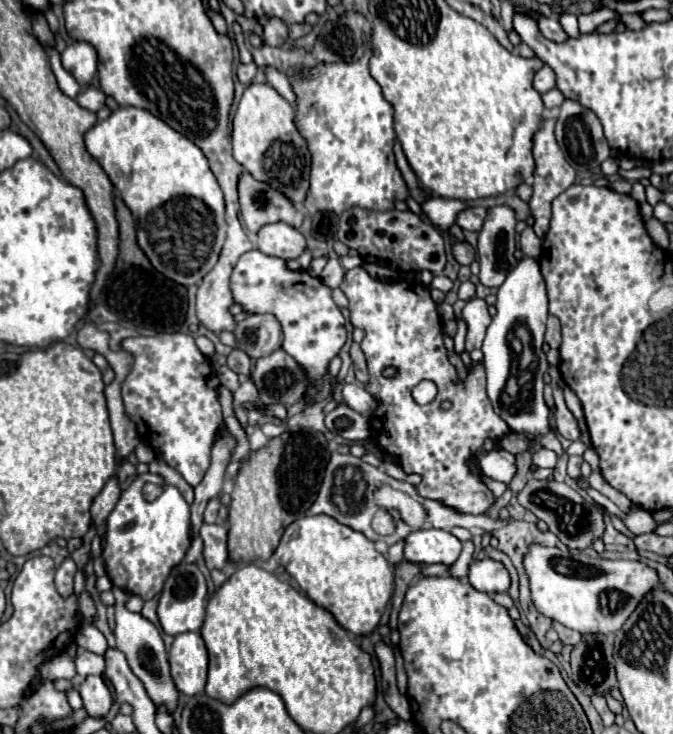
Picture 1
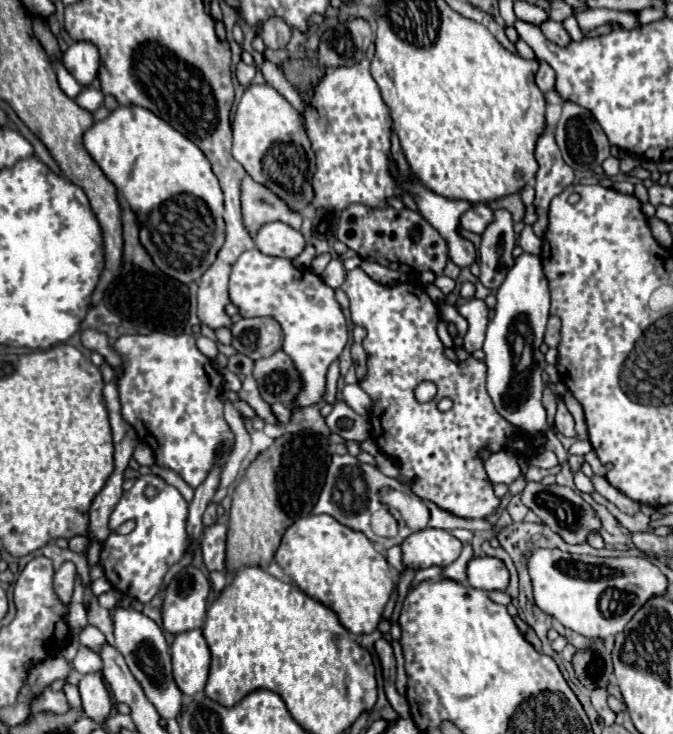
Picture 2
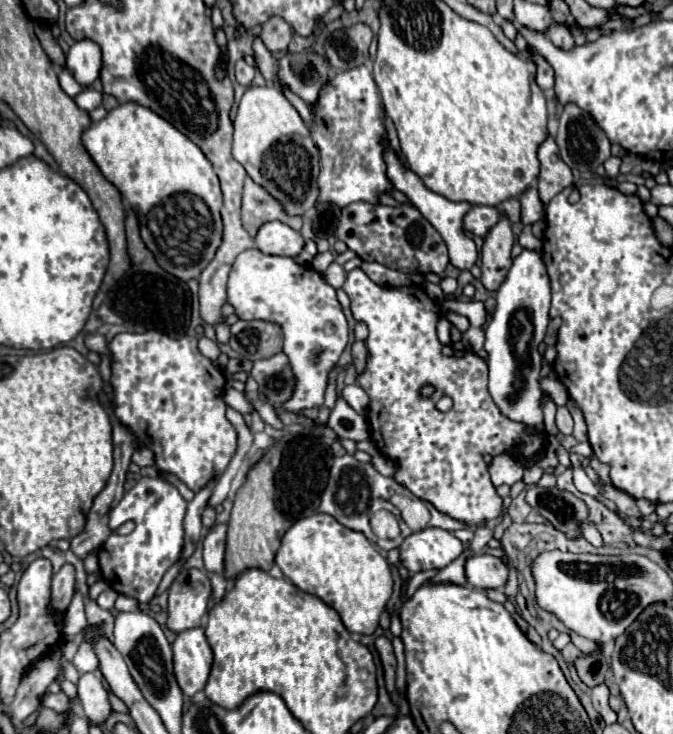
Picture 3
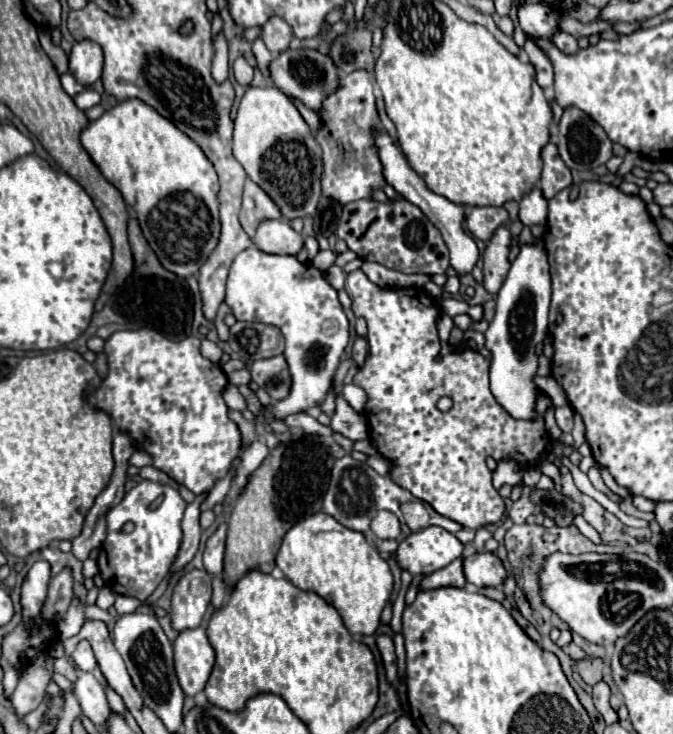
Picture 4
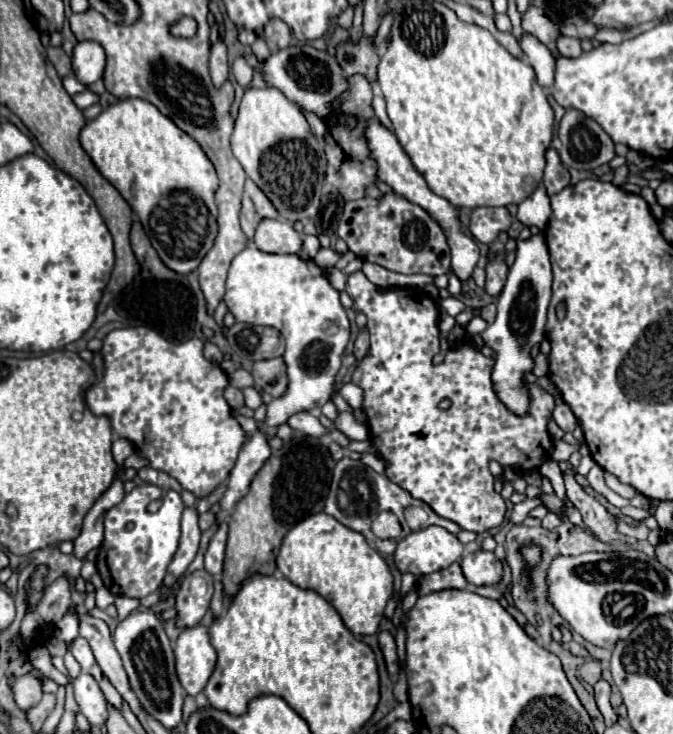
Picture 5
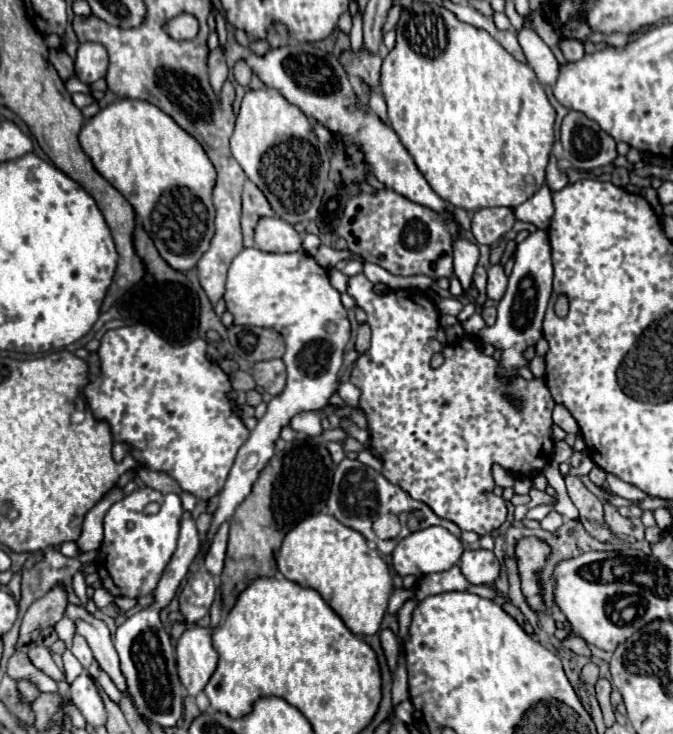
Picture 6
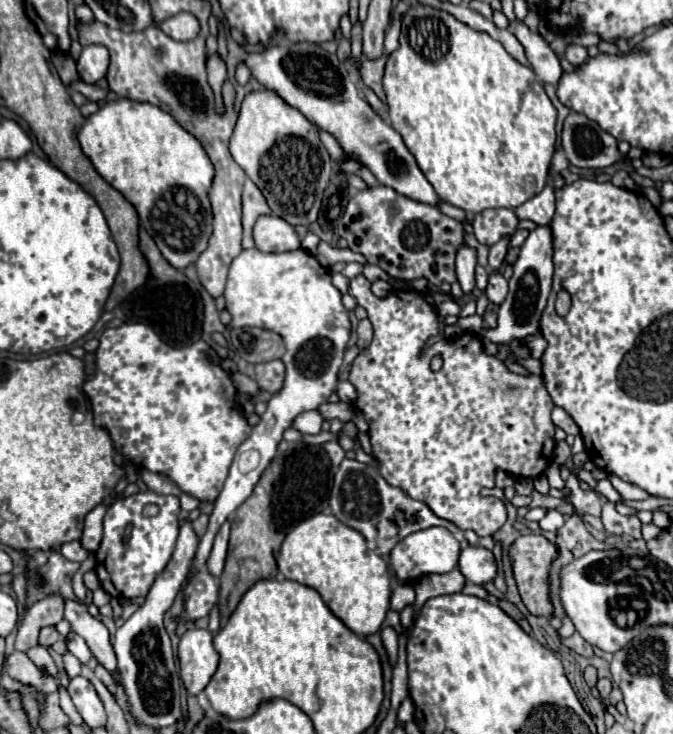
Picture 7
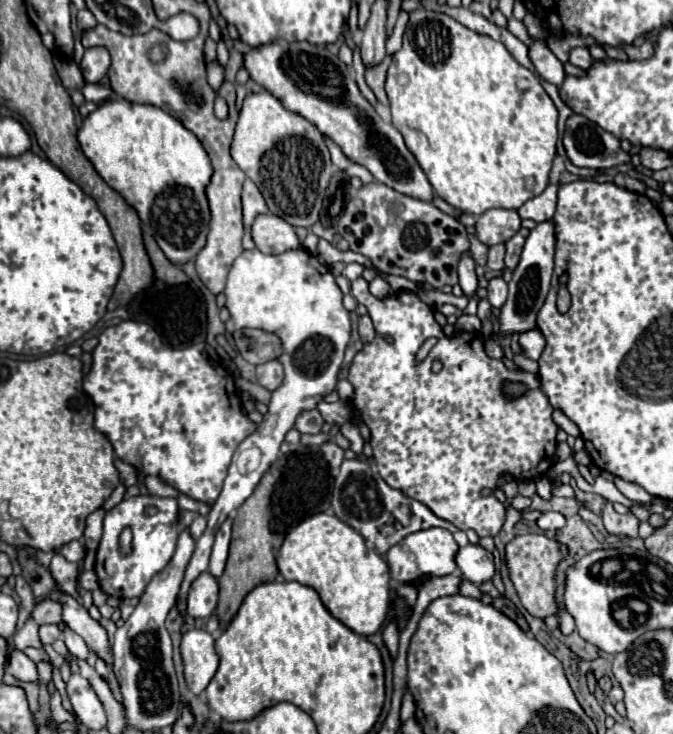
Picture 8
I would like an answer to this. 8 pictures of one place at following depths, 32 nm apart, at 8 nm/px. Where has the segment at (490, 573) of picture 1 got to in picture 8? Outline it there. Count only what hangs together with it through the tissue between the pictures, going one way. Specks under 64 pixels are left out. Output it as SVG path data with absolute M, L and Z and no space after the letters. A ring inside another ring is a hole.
M466 544L456 552L456 566L462 576L474 584L482 584L494 576L492 554L478 544Z

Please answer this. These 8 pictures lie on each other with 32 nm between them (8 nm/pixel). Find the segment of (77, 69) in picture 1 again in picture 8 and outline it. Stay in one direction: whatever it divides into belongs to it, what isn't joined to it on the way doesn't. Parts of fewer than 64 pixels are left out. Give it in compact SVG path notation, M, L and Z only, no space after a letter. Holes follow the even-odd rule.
M88 48L84 58L82 58L82 74L86 78L86 82L100 82L110 68L110 56L106 48Z

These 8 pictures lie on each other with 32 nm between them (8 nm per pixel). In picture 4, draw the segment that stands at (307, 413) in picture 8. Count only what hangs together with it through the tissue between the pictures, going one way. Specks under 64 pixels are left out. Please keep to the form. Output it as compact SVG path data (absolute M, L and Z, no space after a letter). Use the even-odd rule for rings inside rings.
M298 412L298 414L292 414L284 420L290 428L302 428L304 432L308 434L316 434L316 436L330 436L332 430L328 426L322 426L314 416L306 414L306 412Z

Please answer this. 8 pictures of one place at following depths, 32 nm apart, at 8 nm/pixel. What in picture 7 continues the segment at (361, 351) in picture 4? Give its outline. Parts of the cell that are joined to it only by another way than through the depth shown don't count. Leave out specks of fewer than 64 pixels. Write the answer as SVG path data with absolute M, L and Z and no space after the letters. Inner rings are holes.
M368 318L360 320L360 324L358 324L358 344L360 344L360 348L366 348L372 342L372 336L374 336L374 332L372 332L370 320Z

